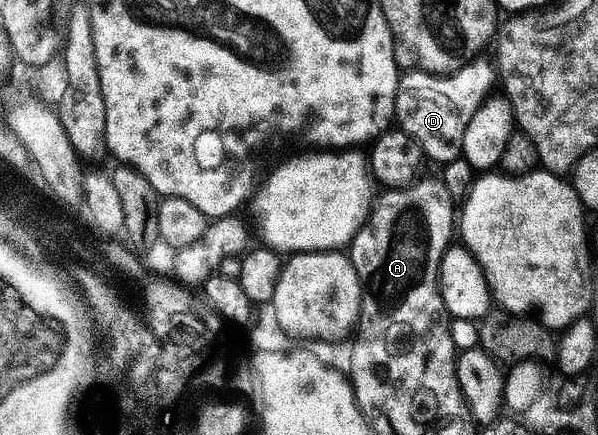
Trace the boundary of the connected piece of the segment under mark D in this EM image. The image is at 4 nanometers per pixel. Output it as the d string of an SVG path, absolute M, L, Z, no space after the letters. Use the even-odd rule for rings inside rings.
M483 55L476 56L451 73L407 71L400 76L395 92L395 121L422 147L424 154L438 163L457 160L463 151L465 127L473 119L473 111L492 96L497 85L497 69Z

